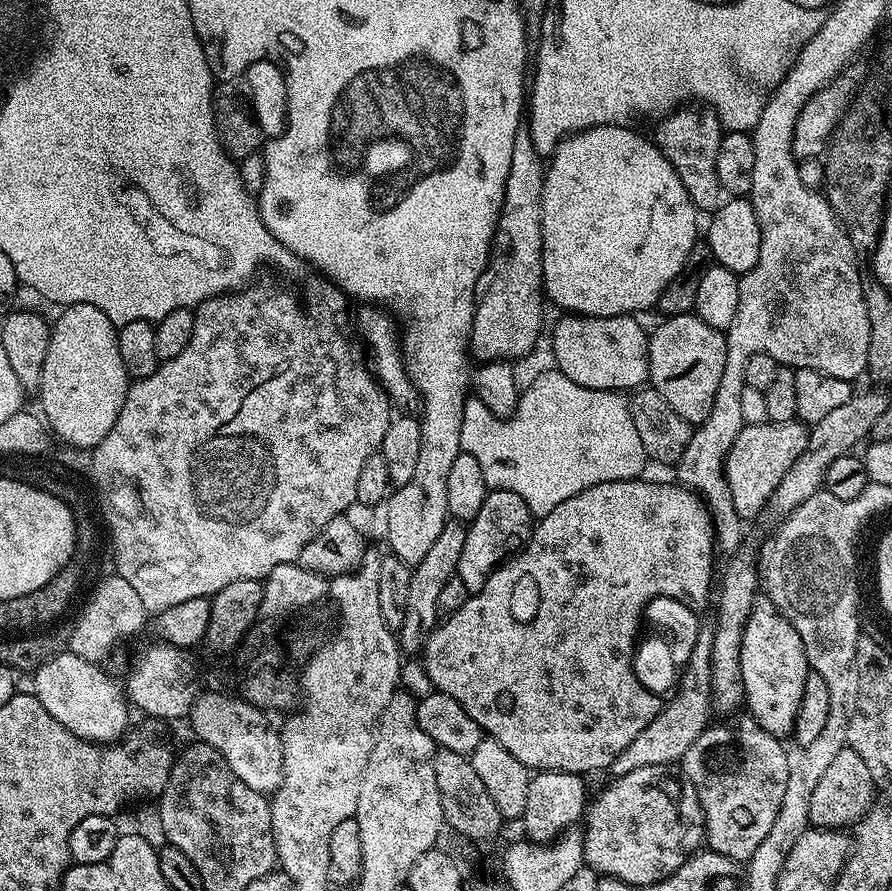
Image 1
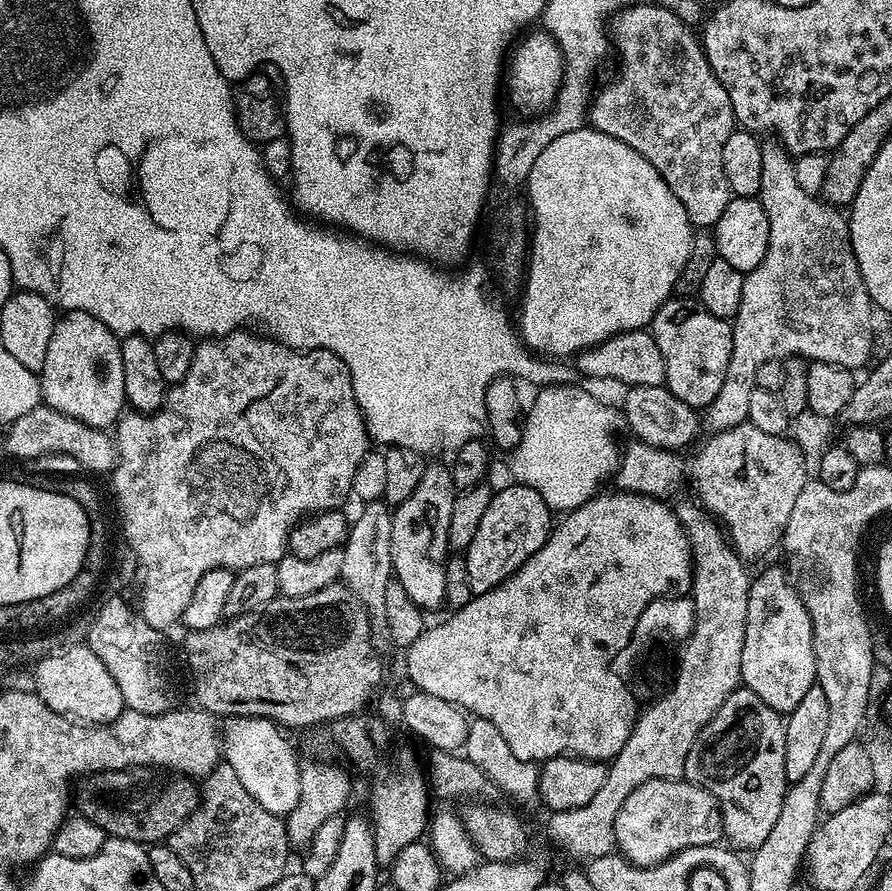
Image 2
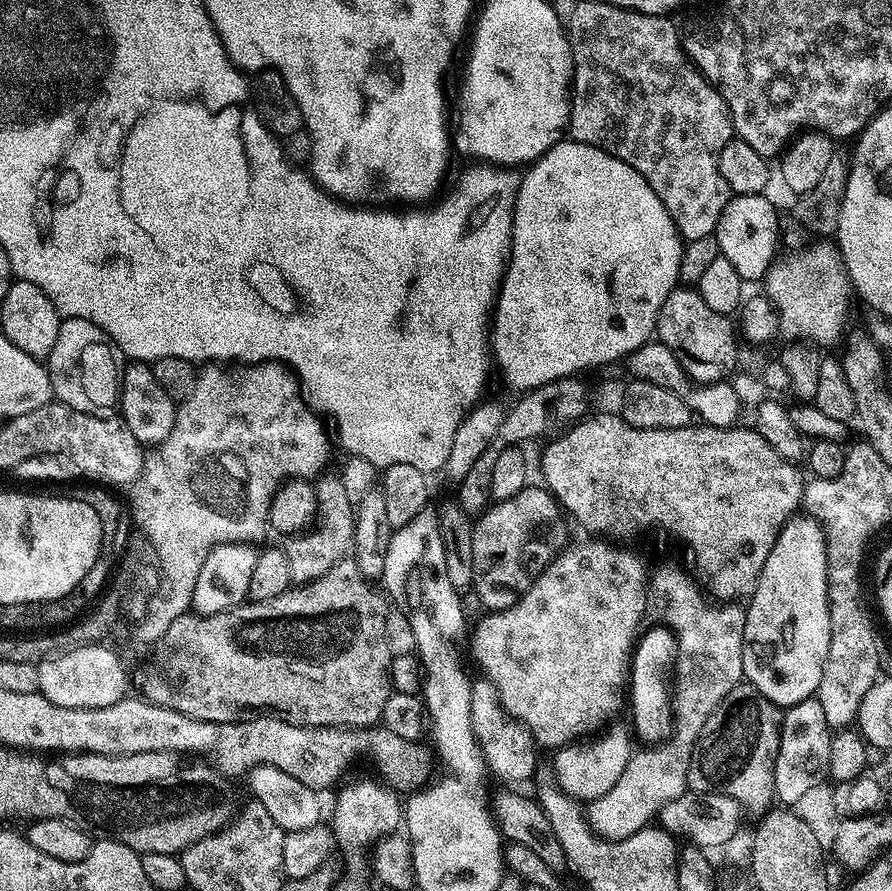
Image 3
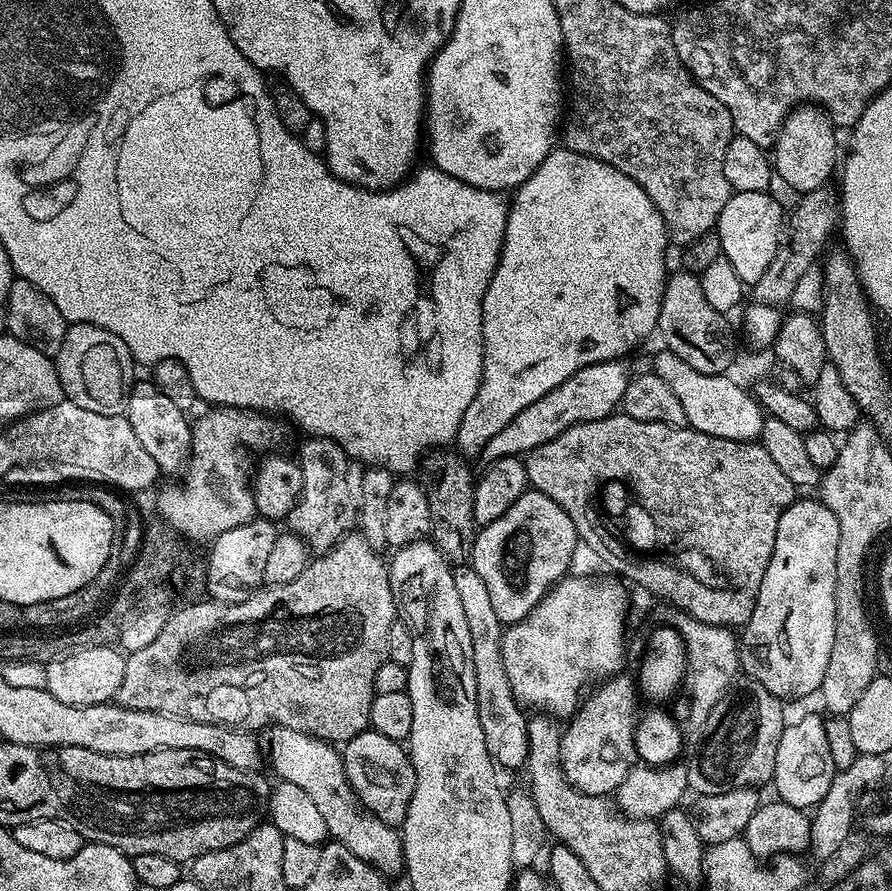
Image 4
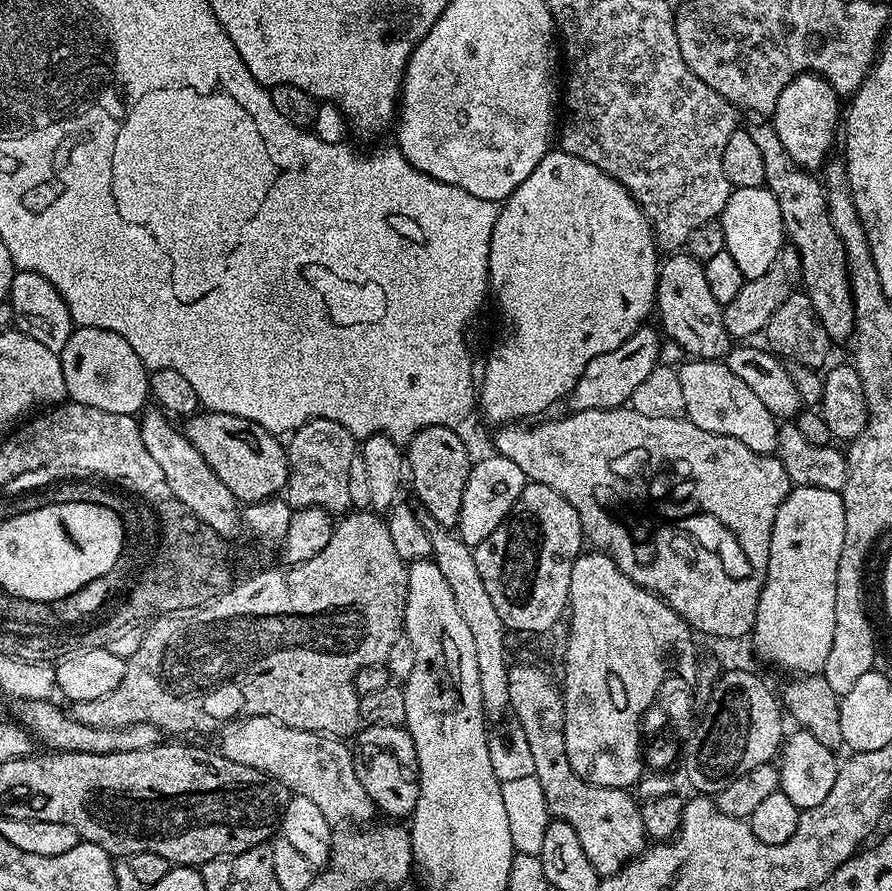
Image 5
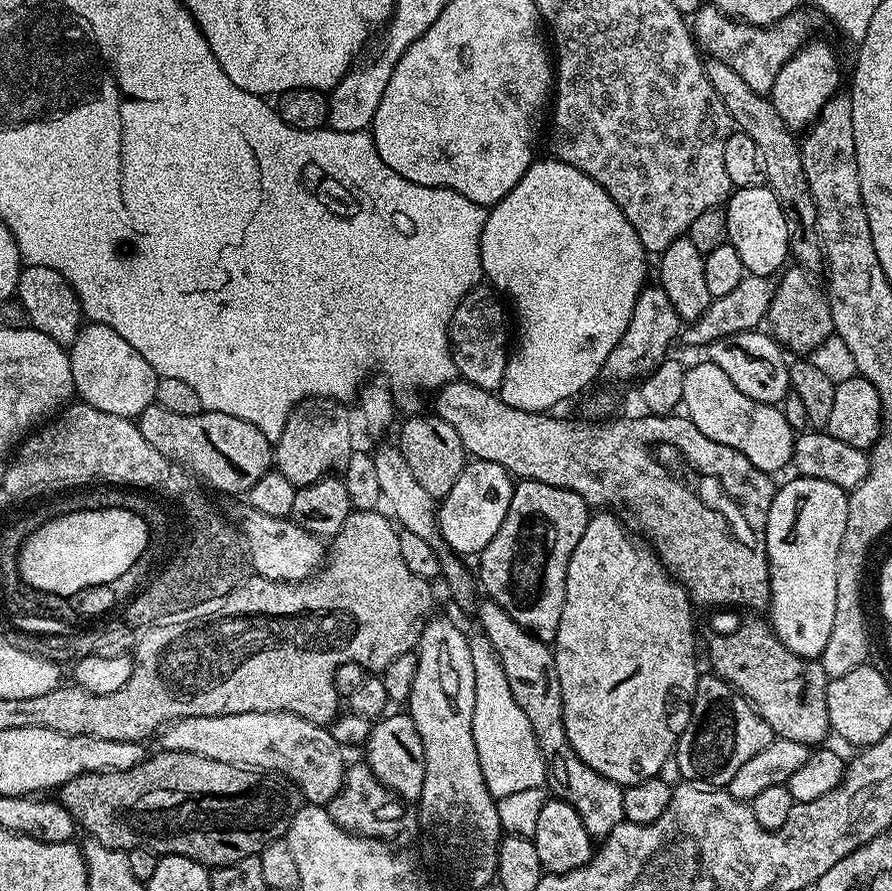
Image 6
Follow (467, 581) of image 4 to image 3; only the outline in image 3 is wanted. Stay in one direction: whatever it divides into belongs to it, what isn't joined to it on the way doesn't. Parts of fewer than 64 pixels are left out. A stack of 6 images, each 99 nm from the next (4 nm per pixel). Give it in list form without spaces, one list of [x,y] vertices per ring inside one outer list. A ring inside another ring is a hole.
[[[476,678],[472,681],[470,694],[470,726],[474,738],[484,755],[484,767],[500,780],[509,780],[509,785],[520,786],[536,772],[538,745],[519,722],[508,715],[500,704],[496,687],[489,680]]]

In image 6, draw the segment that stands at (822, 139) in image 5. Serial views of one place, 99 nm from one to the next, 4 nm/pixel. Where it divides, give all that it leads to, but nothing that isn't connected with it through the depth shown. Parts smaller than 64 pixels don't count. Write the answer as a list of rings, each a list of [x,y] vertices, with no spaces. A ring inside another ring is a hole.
[[[812,38],[788,59],[782,70],[778,70],[778,78],[774,78],[770,99],[774,110],[778,110],[782,122],[786,122],[788,128],[806,130],[818,118],[828,99],[837,95],[839,88],[836,87],[839,84],[840,64],[836,61],[831,46],[824,40]]]

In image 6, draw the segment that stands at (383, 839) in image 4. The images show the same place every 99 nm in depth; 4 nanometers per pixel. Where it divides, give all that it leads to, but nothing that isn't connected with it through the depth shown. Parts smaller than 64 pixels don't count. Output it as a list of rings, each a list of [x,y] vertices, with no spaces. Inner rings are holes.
[[[247,712],[225,716],[195,716],[173,720],[158,733],[159,747],[166,752],[202,754],[214,762],[239,764],[271,772],[291,780],[298,786],[301,797],[309,804],[326,806],[344,785],[345,749],[325,725],[298,718],[289,712]]]

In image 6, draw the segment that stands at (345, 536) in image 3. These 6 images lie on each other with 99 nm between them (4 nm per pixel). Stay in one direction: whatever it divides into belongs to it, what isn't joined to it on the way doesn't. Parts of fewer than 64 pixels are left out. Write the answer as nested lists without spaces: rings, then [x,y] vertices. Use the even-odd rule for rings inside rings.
[[[308,398],[303,404],[297,404],[296,409],[286,418],[286,426],[282,434],[274,442],[274,468],[281,472],[297,488],[305,488],[322,477],[343,469],[348,456],[354,451],[352,444],[352,424],[348,421],[348,412],[343,403],[327,398]]]

